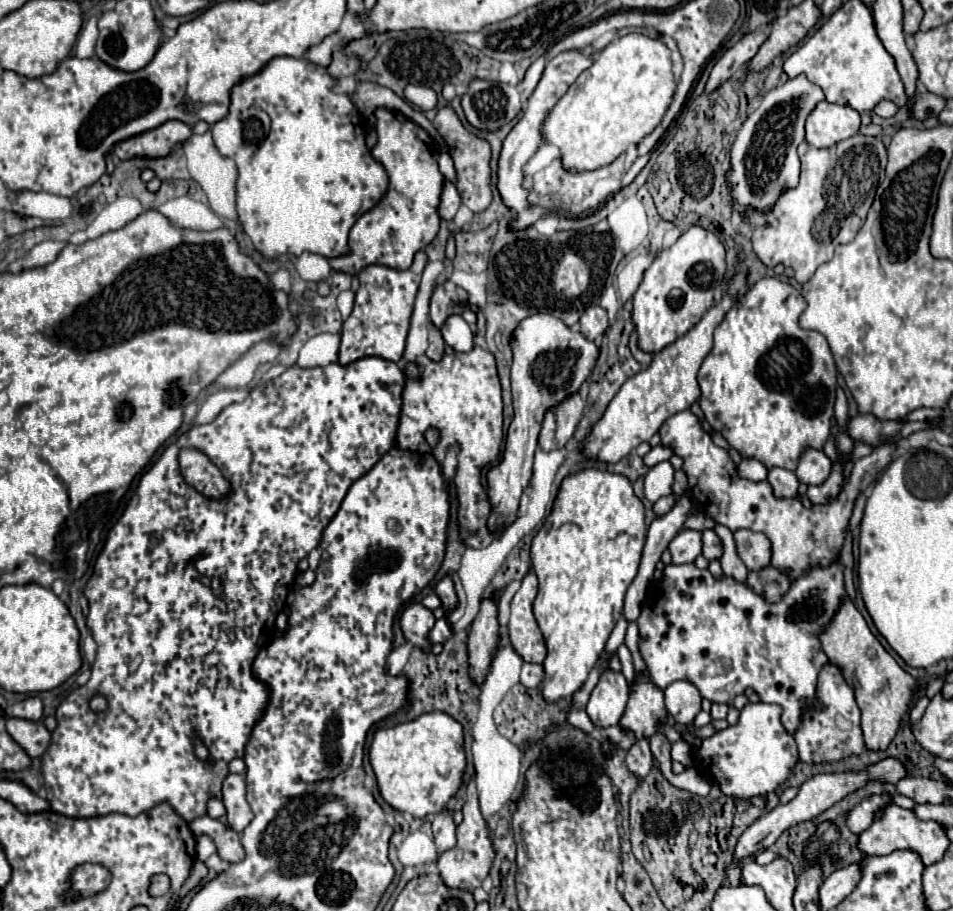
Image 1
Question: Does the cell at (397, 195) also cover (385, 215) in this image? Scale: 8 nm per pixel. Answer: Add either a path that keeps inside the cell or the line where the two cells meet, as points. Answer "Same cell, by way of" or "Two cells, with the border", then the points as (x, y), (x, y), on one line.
Same cell, by way of (386, 208)

